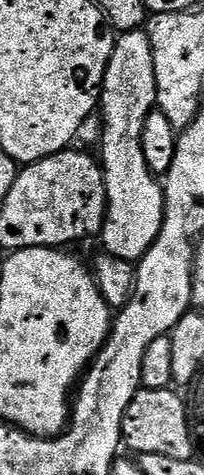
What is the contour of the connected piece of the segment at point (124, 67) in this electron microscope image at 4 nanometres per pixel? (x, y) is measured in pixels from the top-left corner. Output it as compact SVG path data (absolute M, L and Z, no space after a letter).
M145 29L117 37L101 88L100 115L104 118L100 158L107 184L108 214L101 232L107 251L115 251L116 240L132 240L131 252L142 256L153 245L165 218L165 187L149 166L144 146L146 118L155 109L157 76L151 35Z

